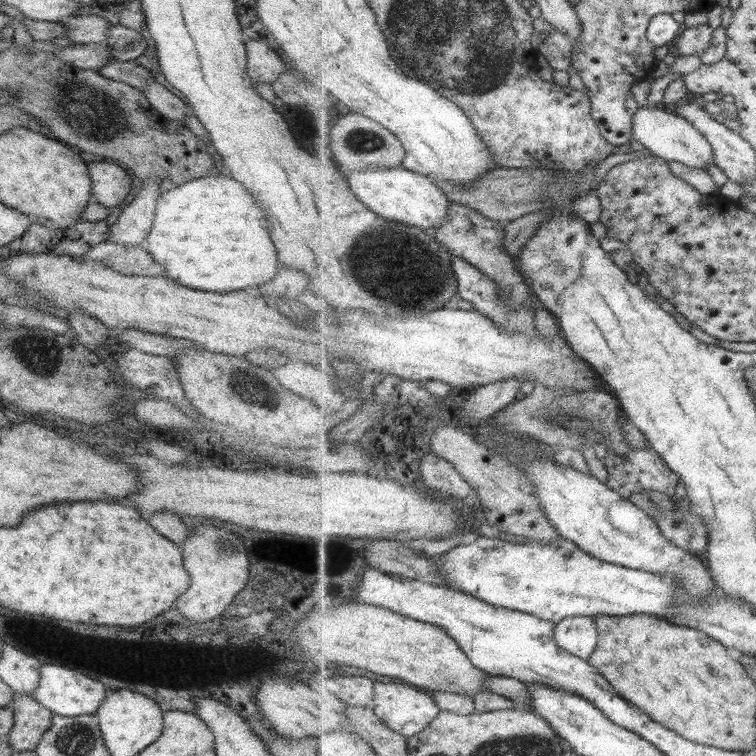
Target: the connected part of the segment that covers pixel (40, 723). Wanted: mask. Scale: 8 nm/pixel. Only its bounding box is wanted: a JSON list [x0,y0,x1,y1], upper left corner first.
[7,693,55,752]

